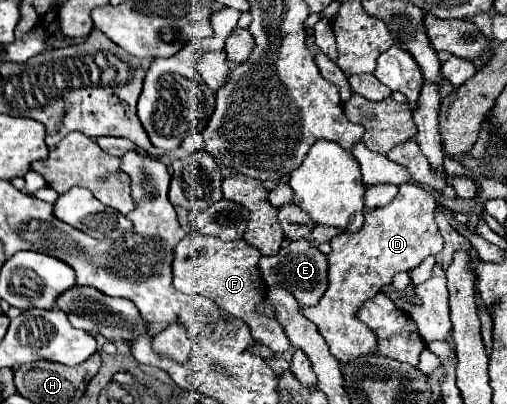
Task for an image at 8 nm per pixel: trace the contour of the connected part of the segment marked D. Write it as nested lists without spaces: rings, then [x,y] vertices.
[[[407,182],[407,184],[399,186],[397,196],[387,206],[375,208],[373,212],[365,214],[365,224],[359,232],[343,232],[331,240],[333,252],[327,256],[329,258],[329,288],[317,306],[311,306],[311,308],[301,306],[301,314],[317,326],[317,330],[321,332],[325,342],[329,344],[331,354],[341,364],[347,364],[359,356],[365,356],[365,354],[369,354],[369,356],[375,354],[375,334],[371,334],[371,330],[367,330],[367,326],[363,326],[363,322],[359,322],[359,318],[355,318],[355,314],[359,312],[359,306],[365,304],[367,294],[377,294],[385,284],[391,284],[395,274],[411,272],[429,254],[441,252],[443,238],[441,238],[437,224],[433,220],[433,210],[435,210],[433,194],[413,182]]]

